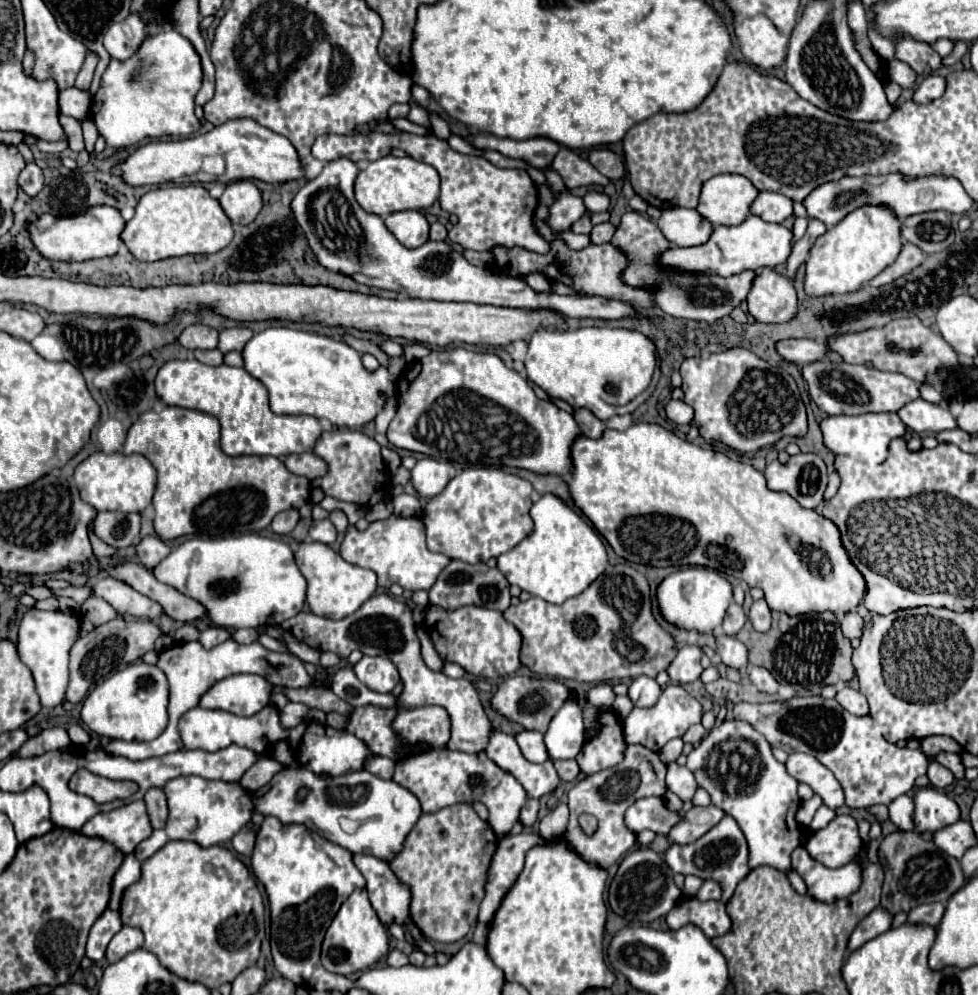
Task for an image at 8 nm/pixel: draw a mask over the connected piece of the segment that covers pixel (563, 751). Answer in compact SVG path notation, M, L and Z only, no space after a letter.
M575 699L565 701L565 705L551 719L545 733L545 747L553 761L573 759L583 745L583 715Z

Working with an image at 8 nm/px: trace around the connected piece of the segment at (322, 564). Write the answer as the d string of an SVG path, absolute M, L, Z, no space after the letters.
M303 541L295 551L295 561L301 575L307 579L307 605L315 615L343 619L357 611L377 591L377 575L371 569L347 563L329 545L317 541Z

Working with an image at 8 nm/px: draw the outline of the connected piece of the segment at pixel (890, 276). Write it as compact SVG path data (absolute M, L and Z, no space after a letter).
M905 243L903 249L901 249L901 253L899 253L899 257L895 259L895 263L889 265L887 269L883 269L877 277L873 277L873 279L869 281L869 285L871 285L871 287L887 285L887 283L899 279L901 275L913 271L915 267L919 267L919 265L923 263L923 259L925 259L925 253L923 253L917 245Z

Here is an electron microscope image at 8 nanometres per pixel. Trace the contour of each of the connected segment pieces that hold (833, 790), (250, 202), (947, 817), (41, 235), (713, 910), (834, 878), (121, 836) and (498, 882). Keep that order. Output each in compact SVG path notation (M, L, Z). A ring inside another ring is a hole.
M791 753L785 765L787 765L787 771L799 783L809 785L823 799L823 803L829 809L837 809L837 807L845 805L845 795L843 795L839 781L825 765L821 765L817 759L813 759L813 755Z
M251 181L229 183L219 197L219 203L231 223L251 223L261 211L261 191Z
M923 787L915 793L915 825L919 831L937 831L959 819L957 803L935 787Z
M101 205L91 207L81 215L75 217L53 217L49 213L37 217L37 221L29 223L29 235L35 245L35 249L53 261L87 261L97 257L109 257L115 255L121 245L121 231L125 227L125 221L121 213L113 207Z
M697 897L681 899L667 913L669 929L683 927L685 923L701 927L707 937L717 937L731 929L731 917L727 915L727 909L721 901L699 901Z
M797 847L791 855L793 869L801 875L807 885L807 893L823 903L833 903L837 899L853 895L863 881L863 867L853 861L839 869L825 867L813 859L805 847Z
M131 801L119 809L97 813L83 827L81 833L89 837L101 837L113 843L119 851L133 853L141 839L151 835L153 827L145 809L145 801Z
M519 833L513 837L505 837L499 845L497 851L491 859L489 871L487 871L487 883L485 883L485 897L479 907L479 921L489 923L491 917L495 915L503 895L511 889L515 879L519 877L523 869L523 859L529 847L545 843L541 835L533 833Z

